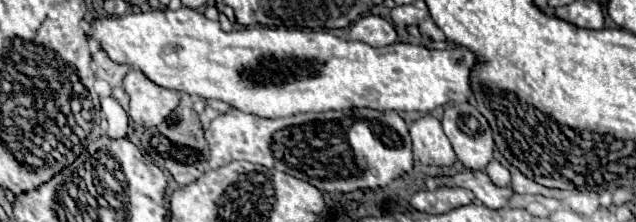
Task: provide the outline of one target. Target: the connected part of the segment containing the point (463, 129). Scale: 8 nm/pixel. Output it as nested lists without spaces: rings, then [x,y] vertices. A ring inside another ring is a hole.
[[[471,104],[447,106],[441,124],[451,140],[457,160],[469,170],[485,170],[493,160],[495,142],[491,128],[479,110]]]

